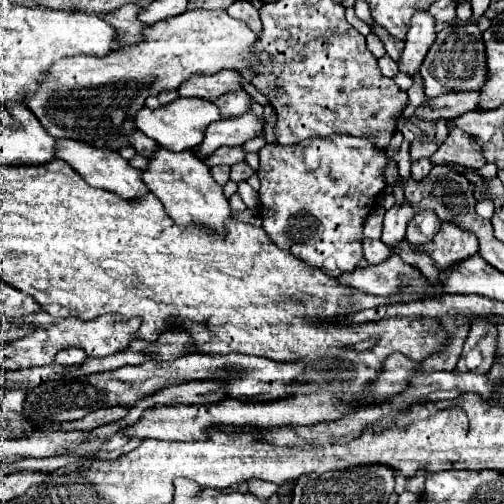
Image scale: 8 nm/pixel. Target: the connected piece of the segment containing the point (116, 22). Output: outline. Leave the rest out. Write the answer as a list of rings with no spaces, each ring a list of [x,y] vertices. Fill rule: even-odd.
[[[124,4],[112,12],[100,14],[116,32],[118,32],[118,42],[126,44],[138,44],[142,42],[142,28],[144,24],[138,22],[138,6],[134,4]]]

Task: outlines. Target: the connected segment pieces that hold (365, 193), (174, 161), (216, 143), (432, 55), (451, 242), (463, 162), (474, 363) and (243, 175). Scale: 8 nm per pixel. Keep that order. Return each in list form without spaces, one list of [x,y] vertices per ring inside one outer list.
[[[334,134],[330,138],[308,138],[302,140],[294,146],[278,146],[278,144],[264,144],[258,152],[260,156],[260,168],[258,168],[258,178],[260,178],[260,216],[262,216],[262,228],[266,230],[266,234],[270,234],[272,242],[276,242],[276,246],[282,246],[284,250],[290,250],[294,256],[302,258],[306,264],[320,268],[324,274],[330,274],[334,278],[352,272],[354,266],[358,264],[358,260],[362,258],[362,228],[364,228],[364,220],[366,216],[374,210],[374,198],[378,204],[378,196],[382,194],[382,190],[386,188],[384,182],[384,170],[390,162],[390,158],[386,156],[386,150],[376,148],[370,140],[366,138],[356,138],[356,136],[342,136],[342,134]]]
[[[158,146],[154,156],[148,160],[148,166],[142,170],[142,180],[148,190],[164,204],[166,214],[180,226],[202,224],[218,232],[224,230],[224,220],[230,218],[228,200],[222,194],[222,186],[214,182],[208,166],[202,164],[202,160],[198,160],[192,152],[172,152]]]
[[[248,110],[238,118],[222,118],[214,122],[206,130],[204,142],[196,148],[196,152],[204,158],[220,146],[242,146],[246,140],[256,136],[264,136],[264,118],[260,120],[252,110]]]
[[[476,24],[468,26],[450,26],[438,32],[434,44],[430,46],[420,76],[426,86],[426,96],[434,98],[448,92],[464,92],[464,90],[480,90],[486,82],[486,52],[482,32]]]
[[[442,222],[440,232],[430,244],[420,246],[422,252],[430,254],[438,268],[448,268],[464,258],[470,258],[478,252],[478,238],[466,228],[456,226],[454,222]]]
[[[450,130],[448,138],[444,140],[442,146],[438,146],[438,150],[434,152],[434,156],[430,158],[432,164],[438,166],[446,166],[446,164],[456,164],[456,166],[464,166],[464,168],[482,168],[486,164],[486,160],[482,158],[480,146],[474,142],[474,138],[470,138],[468,134],[462,134],[462,130]]]
[[[474,318],[470,334],[464,342],[464,350],[460,354],[456,372],[476,372],[486,374],[494,364],[496,354],[496,338],[498,330],[488,318]]]
[[[238,162],[238,164],[232,166],[230,180],[234,180],[234,182],[242,182],[242,180],[248,180],[252,174],[254,174],[254,170],[252,170],[246,162]]]

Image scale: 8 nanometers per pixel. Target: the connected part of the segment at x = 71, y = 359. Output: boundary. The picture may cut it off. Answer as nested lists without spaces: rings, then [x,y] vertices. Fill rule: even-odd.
[[[66,348],[66,350],[60,350],[56,354],[56,362],[62,364],[62,366],[78,366],[86,360],[86,352],[84,350],[78,350],[78,348]]]

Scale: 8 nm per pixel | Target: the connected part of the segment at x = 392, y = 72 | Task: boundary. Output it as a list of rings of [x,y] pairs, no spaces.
[[[388,54],[378,60],[378,66],[380,66],[380,70],[382,70],[382,74],[384,74],[386,78],[394,78],[394,76],[400,72],[400,70],[398,70],[398,64],[396,64]]]

